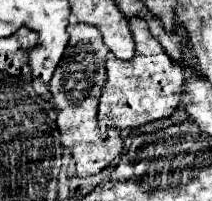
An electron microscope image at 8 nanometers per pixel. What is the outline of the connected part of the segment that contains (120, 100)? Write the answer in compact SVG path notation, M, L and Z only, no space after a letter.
M130 17L130 31L136 43L136 53L130 61L108 59L106 61L106 83L98 105L98 121L106 127L136 129L150 121L168 117L180 103L184 85L184 67L174 63L158 39L150 33L148 23L140 17Z

